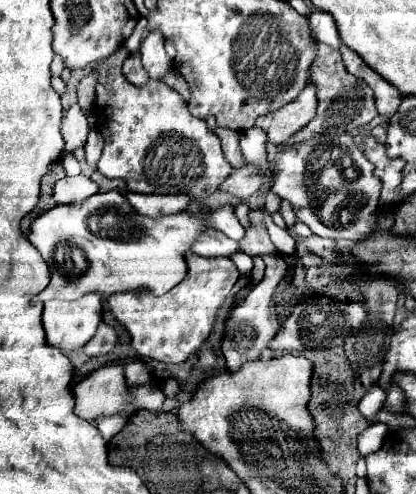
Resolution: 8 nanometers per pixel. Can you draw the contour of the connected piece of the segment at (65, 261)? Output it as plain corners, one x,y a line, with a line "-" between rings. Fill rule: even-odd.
114,189
110,193
96,193
78,203
54,205
32,221
28,241
48,263
50,281
104,281
106,297
132,289
150,289
154,295
164,295
186,277
184,255
194,243
194,235
206,227
214,227
234,241
244,237
244,227
230,205
208,213
204,219
188,215
186,211
150,219
138,217
126,197
-
74,253
84,253
86,257
82,273
72,271

